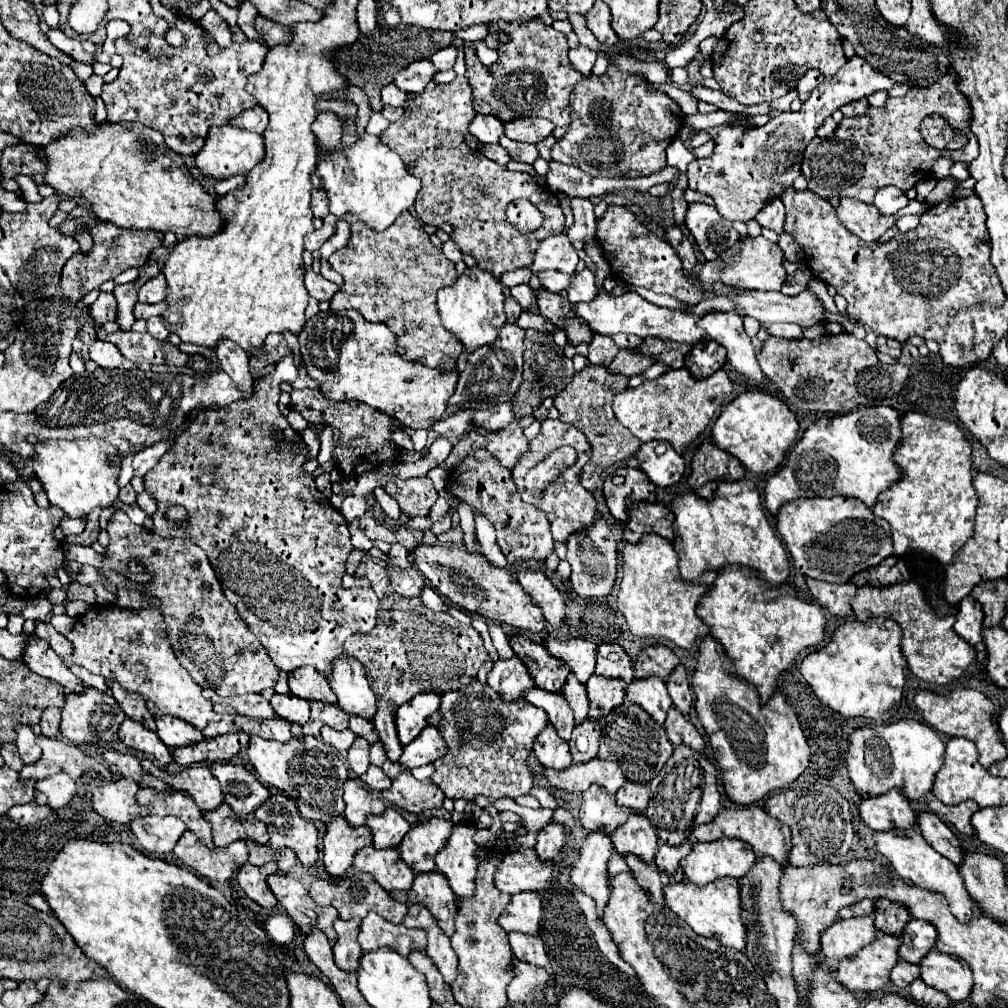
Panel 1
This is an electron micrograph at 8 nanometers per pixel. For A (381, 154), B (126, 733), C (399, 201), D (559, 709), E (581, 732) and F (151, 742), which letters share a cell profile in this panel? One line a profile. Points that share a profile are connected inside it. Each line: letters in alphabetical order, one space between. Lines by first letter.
A C
B F
D
E

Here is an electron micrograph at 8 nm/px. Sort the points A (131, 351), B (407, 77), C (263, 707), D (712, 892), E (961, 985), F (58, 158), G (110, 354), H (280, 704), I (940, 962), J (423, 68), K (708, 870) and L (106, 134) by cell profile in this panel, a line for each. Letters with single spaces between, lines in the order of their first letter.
A
B J
C
D
E I
F L
G
H
K

